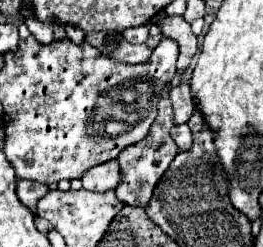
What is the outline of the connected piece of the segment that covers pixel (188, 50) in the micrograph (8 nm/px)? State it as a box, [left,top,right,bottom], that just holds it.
[157,16,197,86]

